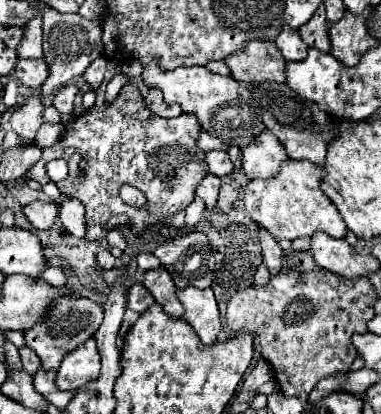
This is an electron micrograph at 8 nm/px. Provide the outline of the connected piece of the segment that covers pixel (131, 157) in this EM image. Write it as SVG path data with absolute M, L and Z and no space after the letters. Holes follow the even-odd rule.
M129 83L119 91L119 97L111 105L105 105L103 93L99 93L97 103L85 115L77 117L65 127L61 141L55 147L43 149L43 157L27 171L27 177L45 185L49 183L45 163L57 157L67 159L69 175L55 185L63 195L75 197L85 205L85 239L103 239L109 217L115 215L127 215L131 235L143 237L151 231L153 225L157 225L165 217L183 211L195 199L195 189L201 183L201 177L209 173L205 165L205 151L201 151L197 145L199 133L201 125L193 115L183 113L175 119L163 119L153 115L145 107L139 89ZM67 147L75 151L67 155ZM83 153L87 153L85 169L79 167ZM125 183L143 191L147 199L143 207L131 207L119 197L119 187Z

